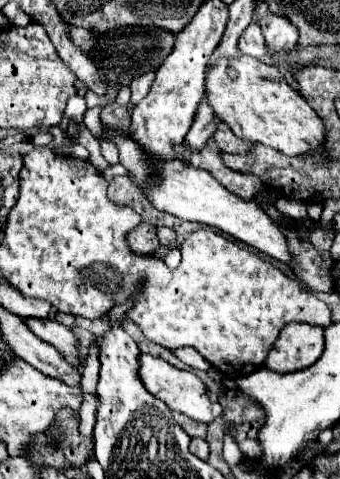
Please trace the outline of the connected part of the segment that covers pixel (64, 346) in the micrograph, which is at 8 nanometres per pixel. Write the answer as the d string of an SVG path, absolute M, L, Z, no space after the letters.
M28 318L26 320L28 328L44 342L52 344L72 366L80 368L78 360L78 338L70 328L56 320L38 320L38 318Z

